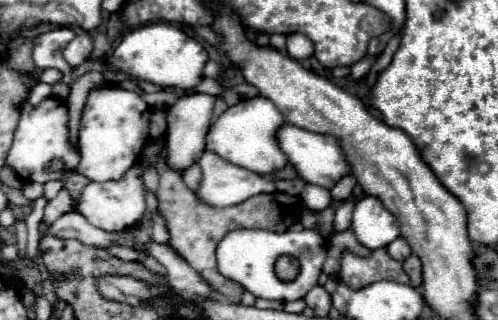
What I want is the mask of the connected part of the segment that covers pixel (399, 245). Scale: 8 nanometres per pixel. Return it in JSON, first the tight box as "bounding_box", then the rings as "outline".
{"bounding_box":[387,237,411,261],"outline":[[[397,237],[393,243],[389,243],[387,245],[387,251],[397,261],[405,261],[411,255],[411,247],[407,245],[407,241],[403,237]]]}

